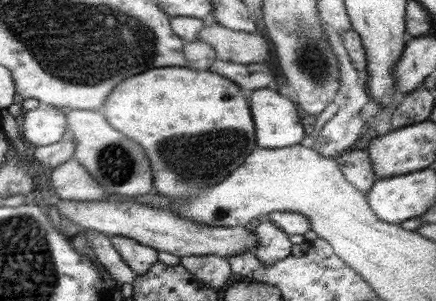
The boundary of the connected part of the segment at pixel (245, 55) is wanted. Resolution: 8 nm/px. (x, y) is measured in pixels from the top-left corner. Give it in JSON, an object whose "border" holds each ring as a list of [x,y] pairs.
{"border":[[[214,21],[198,32],[200,42],[214,49],[217,60],[240,65],[260,64],[269,59],[270,45],[257,33],[228,30]]]}

